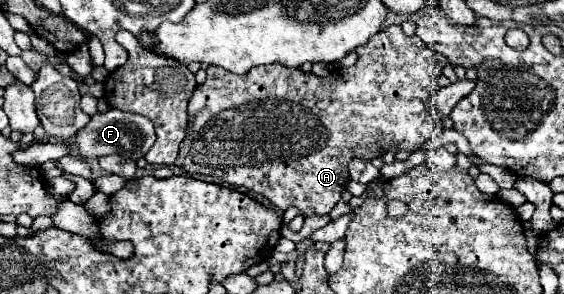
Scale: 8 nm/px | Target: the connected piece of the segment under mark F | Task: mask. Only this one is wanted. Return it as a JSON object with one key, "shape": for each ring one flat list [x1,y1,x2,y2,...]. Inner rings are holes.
{"shape":[[109,109,105,113,97,113,91,117,91,121,77,131,75,135,75,151,81,159,99,159,105,155,121,155,125,159,137,161,139,157,145,157,145,153,155,143,155,131,149,119,137,113,125,113,119,109]]}

